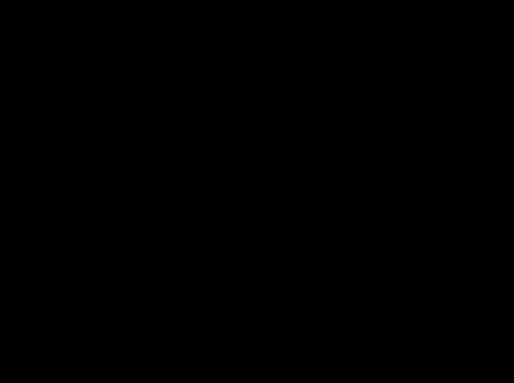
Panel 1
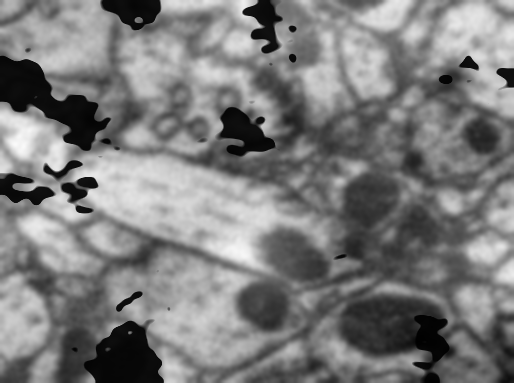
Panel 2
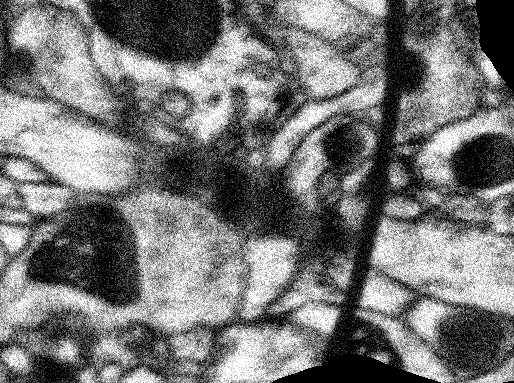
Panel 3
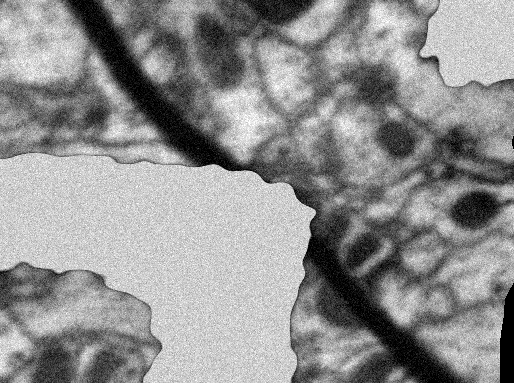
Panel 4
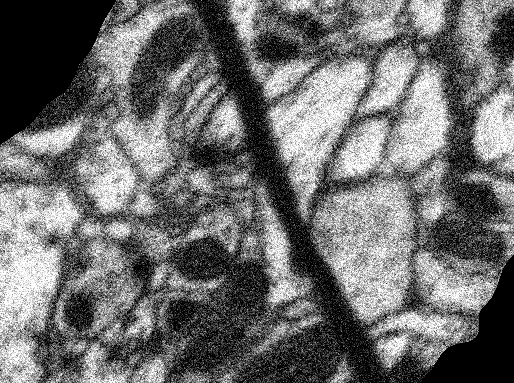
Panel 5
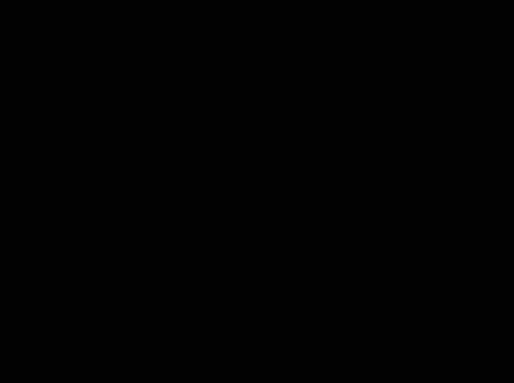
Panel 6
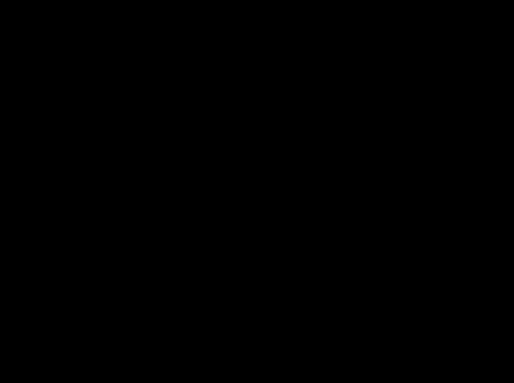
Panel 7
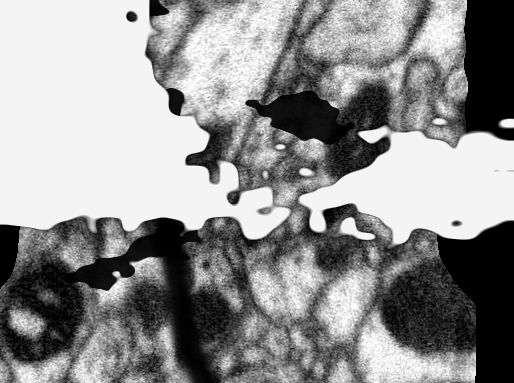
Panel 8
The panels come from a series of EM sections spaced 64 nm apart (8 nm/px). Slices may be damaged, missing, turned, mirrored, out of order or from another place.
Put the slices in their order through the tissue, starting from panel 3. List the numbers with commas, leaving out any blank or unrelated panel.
3, 8, 4, 2, 5

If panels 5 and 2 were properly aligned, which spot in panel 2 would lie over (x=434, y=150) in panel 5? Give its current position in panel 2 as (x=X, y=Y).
(x=70, y=278)

